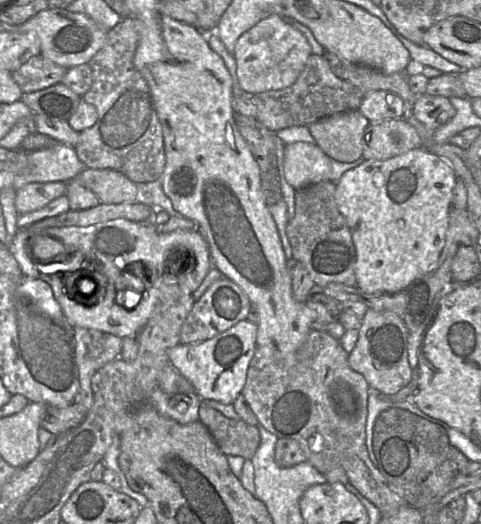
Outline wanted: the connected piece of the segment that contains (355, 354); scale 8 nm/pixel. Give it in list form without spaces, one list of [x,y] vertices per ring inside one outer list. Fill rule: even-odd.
[[[368,308],[348,362],[353,370],[364,376],[371,388],[380,393],[392,395],[404,388],[411,381],[412,368],[408,361],[408,329],[403,319],[390,311]]]

